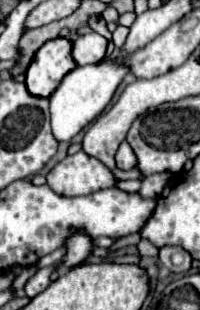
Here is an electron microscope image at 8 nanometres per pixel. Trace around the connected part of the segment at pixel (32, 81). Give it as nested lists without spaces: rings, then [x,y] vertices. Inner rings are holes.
[[[52,38],[40,46],[26,72],[28,92],[48,98],[60,80],[76,68],[72,60],[72,42],[68,38]]]

